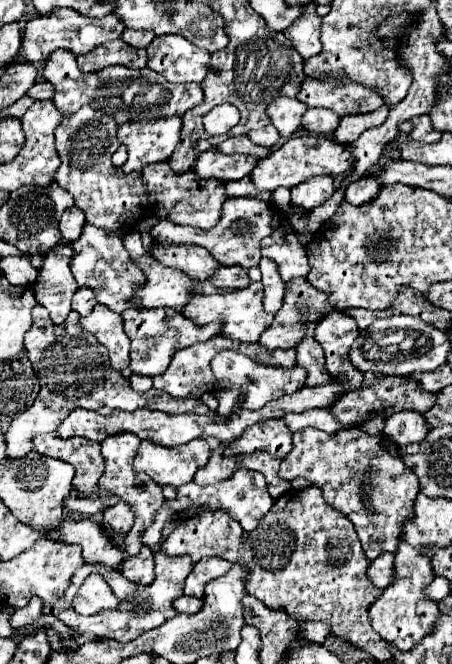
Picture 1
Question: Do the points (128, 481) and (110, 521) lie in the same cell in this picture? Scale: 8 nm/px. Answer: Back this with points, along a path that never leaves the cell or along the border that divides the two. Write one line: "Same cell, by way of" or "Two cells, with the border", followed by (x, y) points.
Two cells, with the border (120, 499), (126, 500), (129, 504), (131, 504), (133, 506), (133, 510), (135, 513), (134, 526), (125, 535), (122, 535)

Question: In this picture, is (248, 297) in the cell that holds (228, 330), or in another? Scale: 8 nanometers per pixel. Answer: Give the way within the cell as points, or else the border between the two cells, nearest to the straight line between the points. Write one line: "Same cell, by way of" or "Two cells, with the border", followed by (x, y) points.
Same cell, by way of (247, 323), (239, 310)

